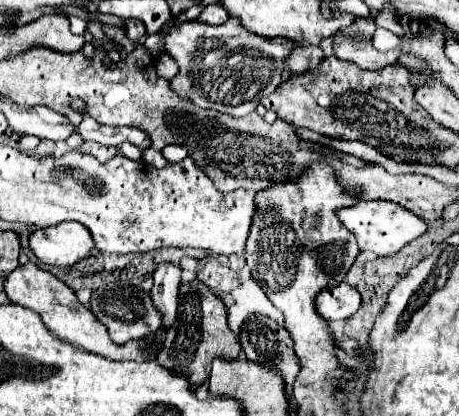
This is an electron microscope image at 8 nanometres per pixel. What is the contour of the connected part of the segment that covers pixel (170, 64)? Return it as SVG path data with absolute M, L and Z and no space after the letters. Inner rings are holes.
M161 53L159 57L155 57L155 69L157 69L157 75L163 79L171 79L177 75L177 65L167 53Z

